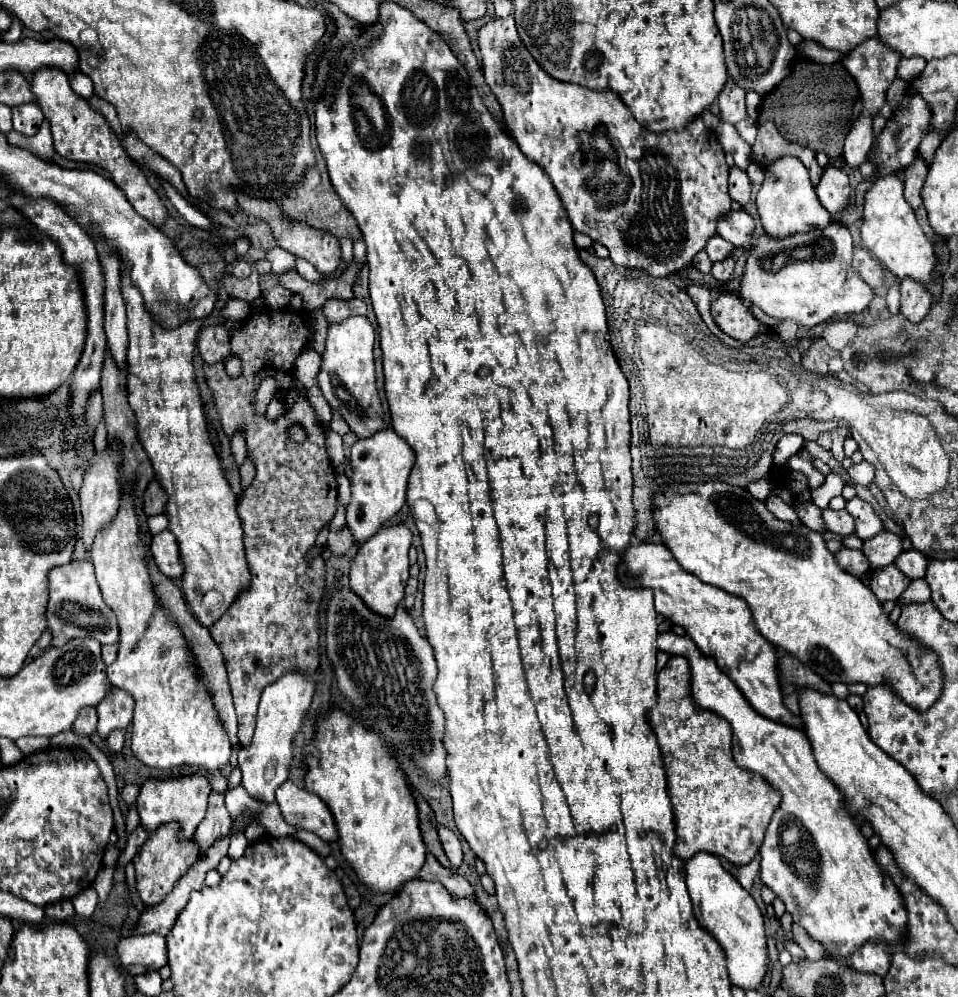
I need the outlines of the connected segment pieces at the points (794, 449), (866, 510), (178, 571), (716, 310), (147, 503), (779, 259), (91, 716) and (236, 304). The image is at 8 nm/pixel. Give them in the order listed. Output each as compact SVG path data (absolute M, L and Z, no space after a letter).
M786 434L778 440L776 444L776 450L774 450L774 466L780 466L780 464L786 464L790 456L794 454L800 454L804 448L804 438L798 436L798 434Z
M858 496L852 498L850 502L846 502L846 512L850 512L850 516L854 518L856 524L856 536L862 540L868 540L872 536L876 536L878 532L882 532L882 522L880 518L874 514L872 506L864 500L860 500Z
M164 530L152 538L152 554L154 554L156 566L168 578L180 578L182 576L182 564L178 558L178 544L170 532Z
M720 294L712 302L712 318L724 334L740 342L754 338L760 328L760 322L736 294Z
M152 480L146 488L146 494L144 494L144 512L146 512L146 516L162 514L164 504L166 504L166 494L160 488L160 484L156 480Z
M830 222L822 230L794 234L788 238L770 238L768 234L762 234L748 250L738 294L742 300L758 306L764 314L778 320L796 320L804 328L814 328L836 314L858 314L870 304L874 290L858 274L854 274L850 266L852 246L852 236L844 222Z
M86 708L78 714L72 732L78 736L92 736L96 730L96 708Z
M232 297L222 310L222 316L226 318L238 318L238 320L246 320L246 314L250 314L250 306L248 302Z

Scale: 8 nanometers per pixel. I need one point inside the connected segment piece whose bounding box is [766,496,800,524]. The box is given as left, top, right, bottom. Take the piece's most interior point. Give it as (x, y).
(776, 505)

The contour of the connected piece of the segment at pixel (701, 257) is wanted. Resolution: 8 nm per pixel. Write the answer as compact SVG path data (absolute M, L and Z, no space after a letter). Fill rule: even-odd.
M702 250L702 252L698 252L698 256L694 256L692 266L694 266L696 270L700 270L702 274L708 274L708 272L710 272L710 268L712 268L712 260L710 260L710 258L708 258L708 254Z

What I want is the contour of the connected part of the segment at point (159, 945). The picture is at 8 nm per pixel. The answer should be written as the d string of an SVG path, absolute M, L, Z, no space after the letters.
M160 934L122 938L116 946L116 958L130 976L162 968L168 962L166 954L166 938Z

